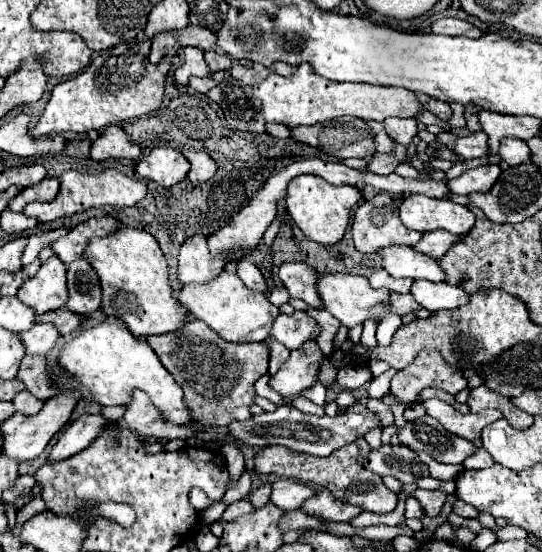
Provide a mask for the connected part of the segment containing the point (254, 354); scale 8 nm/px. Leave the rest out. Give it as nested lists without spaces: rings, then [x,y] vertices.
[[[190,319],[180,331],[142,337],[142,341],[156,351],[162,365],[184,389],[184,401],[196,423],[202,427],[218,427],[252,417],[250,405],[254,405],[256,397],[254,383],[268,373],[270,351],[264,341],[228,343],[198,319]]]

